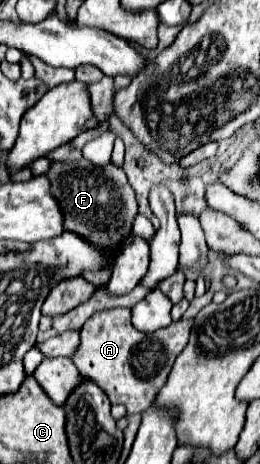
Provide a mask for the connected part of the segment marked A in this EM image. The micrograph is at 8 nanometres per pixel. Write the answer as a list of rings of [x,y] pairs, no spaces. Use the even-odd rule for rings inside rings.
[[[130,308],[96,312],[80,330],[80,346],[72,362],[86,380],[92,380],[108,396],[110,404],[124,404],[128,414],[140,414],[152,406],[166,384],[176,356],[186,348],[194,320],[182,318],[158,332],[138,332],[130,322]]]

